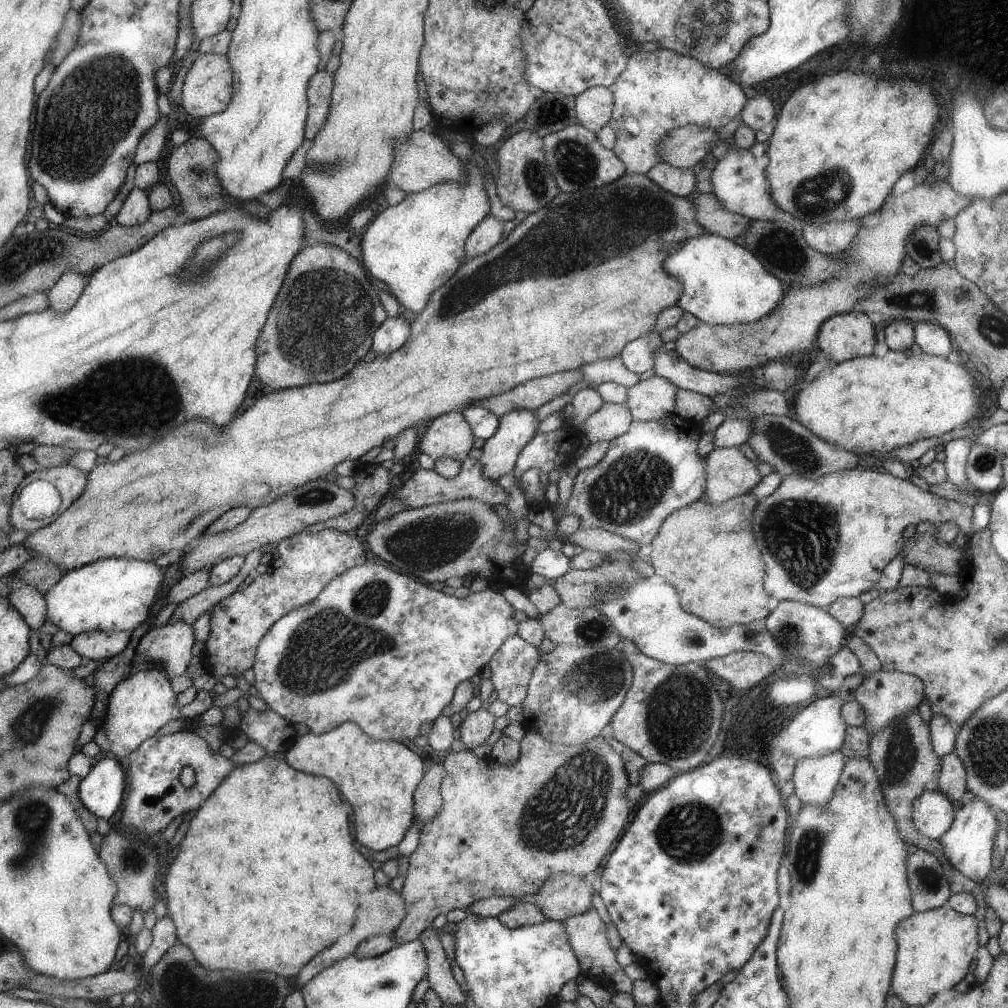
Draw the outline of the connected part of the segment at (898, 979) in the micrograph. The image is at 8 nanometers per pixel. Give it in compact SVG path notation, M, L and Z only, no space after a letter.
M945 906L914 910L896 927L896 964L891 991L907 1006L924 1006L935 995L948 991L965 976L977 950L973 915L963 915Z

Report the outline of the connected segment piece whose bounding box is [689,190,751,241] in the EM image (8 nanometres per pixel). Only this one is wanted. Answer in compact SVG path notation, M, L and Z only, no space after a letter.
M695 190L689 195L696 206L696 220L706 233L734 240L749 230L749 218L727 212L713 193L699 193Z

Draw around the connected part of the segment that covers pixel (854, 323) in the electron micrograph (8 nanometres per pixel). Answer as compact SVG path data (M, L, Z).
M856 308L829 317L817 331L817 348L833 363L872 355L873 346L873 324Z

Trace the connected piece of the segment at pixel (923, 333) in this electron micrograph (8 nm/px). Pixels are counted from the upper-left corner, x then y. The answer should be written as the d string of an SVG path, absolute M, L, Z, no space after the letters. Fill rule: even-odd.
M919 321L914 323L914 342L921 348L923 353L933 356L947 355L954 348L954 342L950 335L937 323Z

